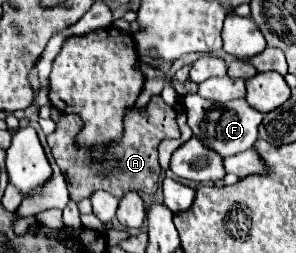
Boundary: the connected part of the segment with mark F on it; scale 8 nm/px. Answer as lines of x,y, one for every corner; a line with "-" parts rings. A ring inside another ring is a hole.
185,94
183,108
187,114
187,122
193,130
193,136
197,136
207,148
213,148
213,152
217,152
223,158
253,148
257,140
257,128
263,120
263,114
251,108
247,100
231,100
229,104
215,104
201,98
199,94

